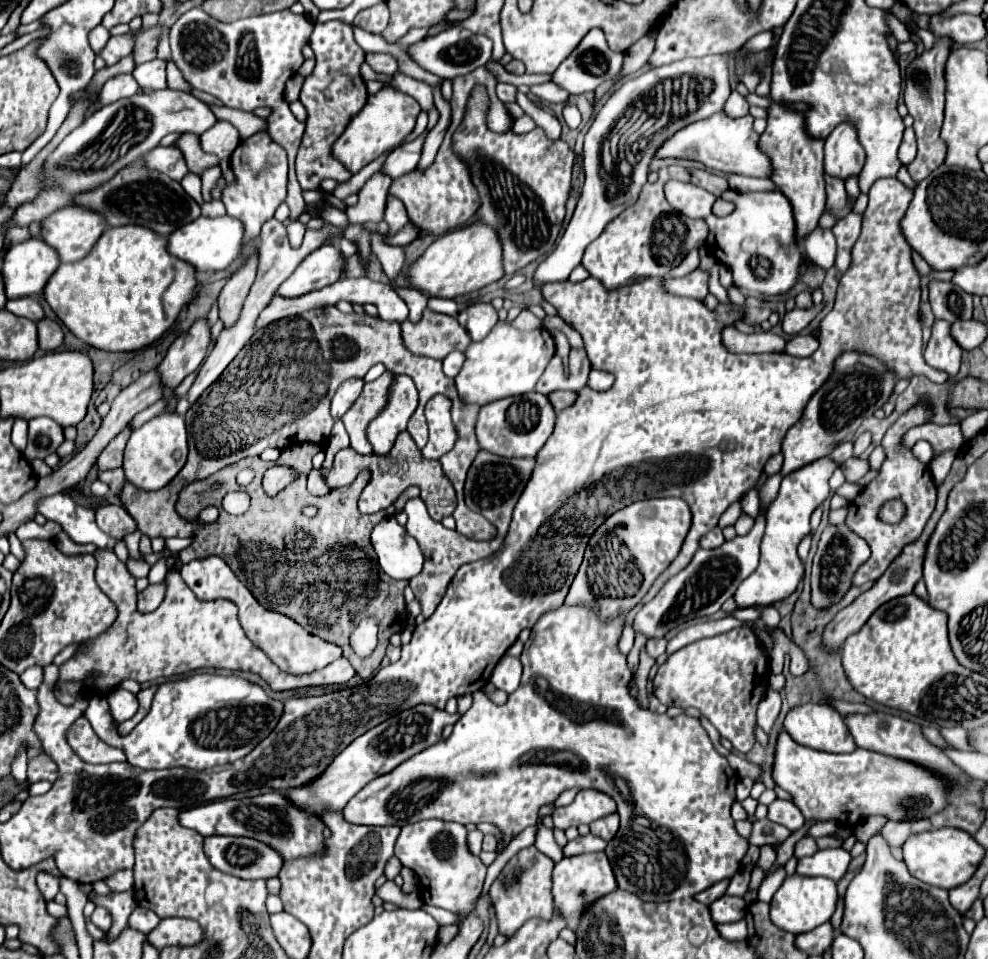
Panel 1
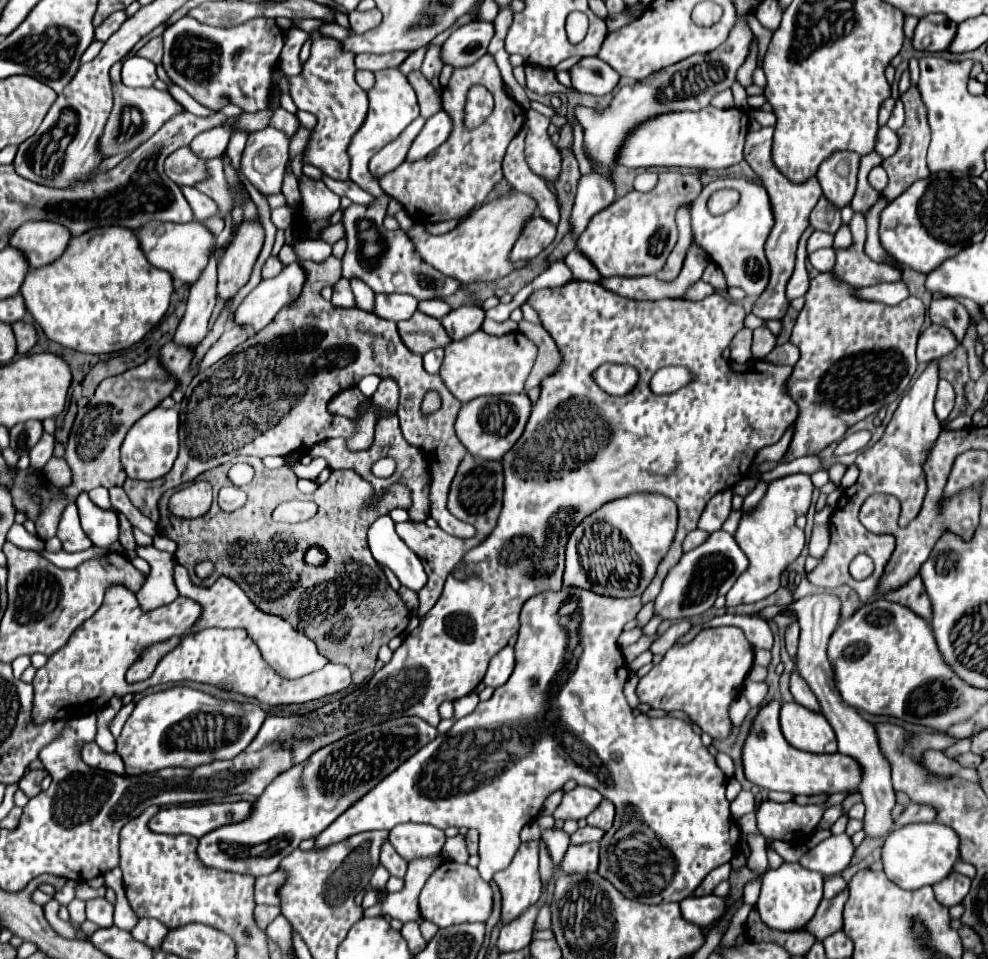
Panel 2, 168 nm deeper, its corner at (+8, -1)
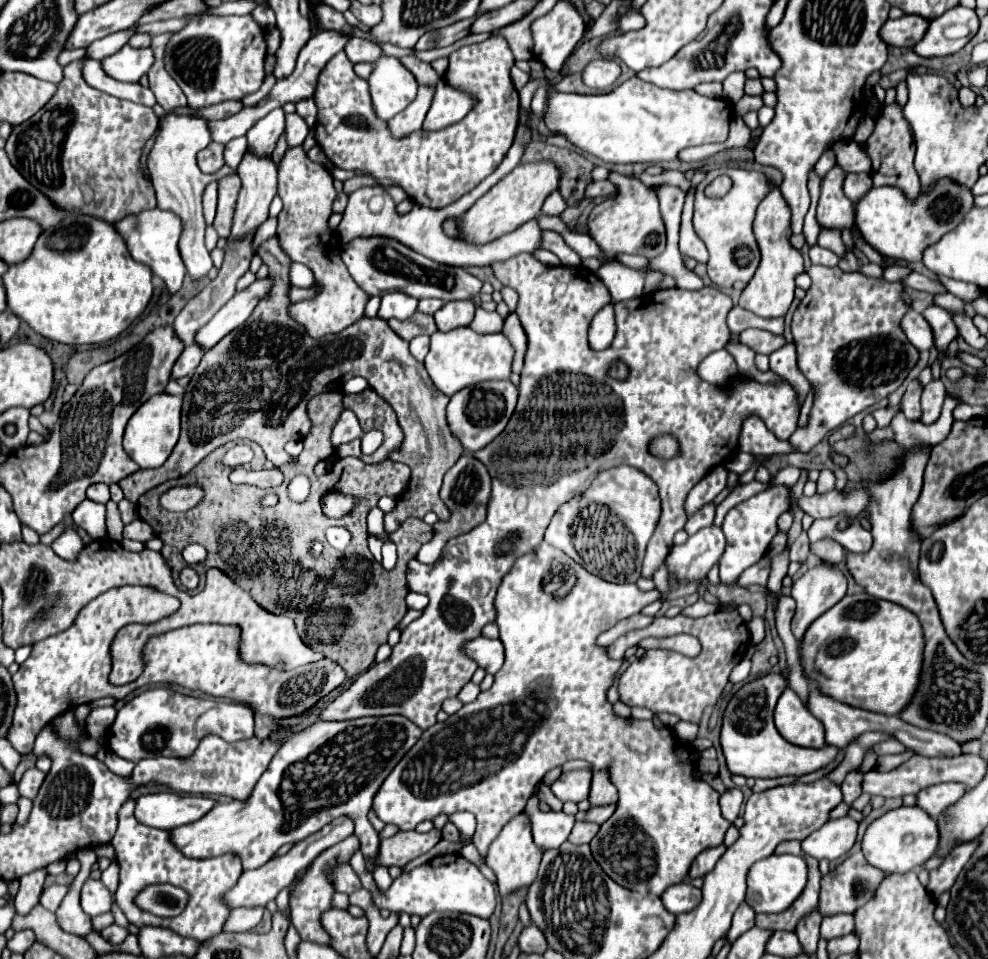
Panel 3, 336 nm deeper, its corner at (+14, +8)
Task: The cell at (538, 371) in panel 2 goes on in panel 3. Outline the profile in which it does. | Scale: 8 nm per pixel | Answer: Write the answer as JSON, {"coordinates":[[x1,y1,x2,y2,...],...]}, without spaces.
{"coordinates":[[512,312,506,322,504,322,504,328,502,332,508,336,508,340,512,340,512,346,516,348,516,356,514,356,514,364,512,364,512,370,516,374,522,372,522,366,524,366,524,356,526,356,526,348,528,348,528,338,526,338,526,332,518,320,518,314]]}

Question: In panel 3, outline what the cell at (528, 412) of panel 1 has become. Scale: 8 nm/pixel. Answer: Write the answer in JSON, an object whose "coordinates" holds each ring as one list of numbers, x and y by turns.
{"coordinates":[[492,380,480,382,476,386,468,386,456,392,448,404,448,426,452,434,462,442,466,452,478,452,486,444,490,444,508,424,518,402,518,388,510,380]]}

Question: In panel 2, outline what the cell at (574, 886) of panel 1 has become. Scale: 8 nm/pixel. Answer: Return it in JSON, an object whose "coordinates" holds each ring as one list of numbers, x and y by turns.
{"coordinates":[[600,843,570,845,570,849,562,861,562,873,596,871,598,869,598,847,600,847]]}

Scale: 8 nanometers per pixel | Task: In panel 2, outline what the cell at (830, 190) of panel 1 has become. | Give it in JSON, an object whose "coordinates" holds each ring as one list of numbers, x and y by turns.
{"coordinates":[[822,197,816,203,816,207,814,207,812,215,810,215,810,225,816,227,818,231,826,231,826,233,832,233,834,235,840,229,840,225,842,225,840,211,836,207,832,207,826,201,826,197]]}

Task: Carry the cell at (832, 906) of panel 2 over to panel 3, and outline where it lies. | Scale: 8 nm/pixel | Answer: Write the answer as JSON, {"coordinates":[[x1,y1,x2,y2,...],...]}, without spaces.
{"coordinates":[[862,852,850,854,836,870,822,876,822,890,820,890,820,902,818,902,820,914,822,916,852,914,856,908,866,904,868,898,872,898,872,888,876,888,876,884,880,884,882,878,884,878,884,872,880,872,878,868,872,868,866,862]]}

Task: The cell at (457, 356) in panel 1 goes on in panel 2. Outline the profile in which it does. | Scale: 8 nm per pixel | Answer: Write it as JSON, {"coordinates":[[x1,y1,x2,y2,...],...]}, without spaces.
{"coordinates":[[432,349,424,355,424,369,428,373,438,373,440,365,442,365,442,359,444,359,444,351,442,349]]}

